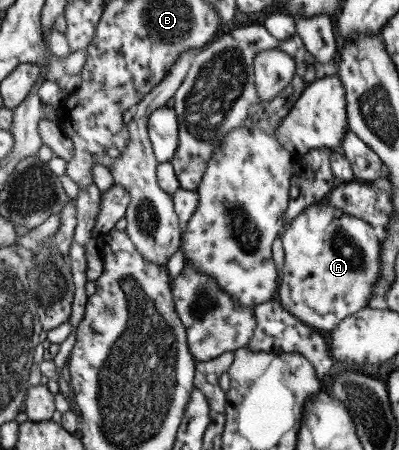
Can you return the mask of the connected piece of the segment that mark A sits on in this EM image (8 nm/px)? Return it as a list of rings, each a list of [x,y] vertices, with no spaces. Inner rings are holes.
[[[325,200],[305,207],[282,229],[280,241],[283,249],[282,279],[277,287],[275,299],[304,325],[320,333],[330,331],[341,319],[367,306],[372,286],[378,280],[381,259],[380,236],[365,221],[346,215],[342,210],[328,205]]]

